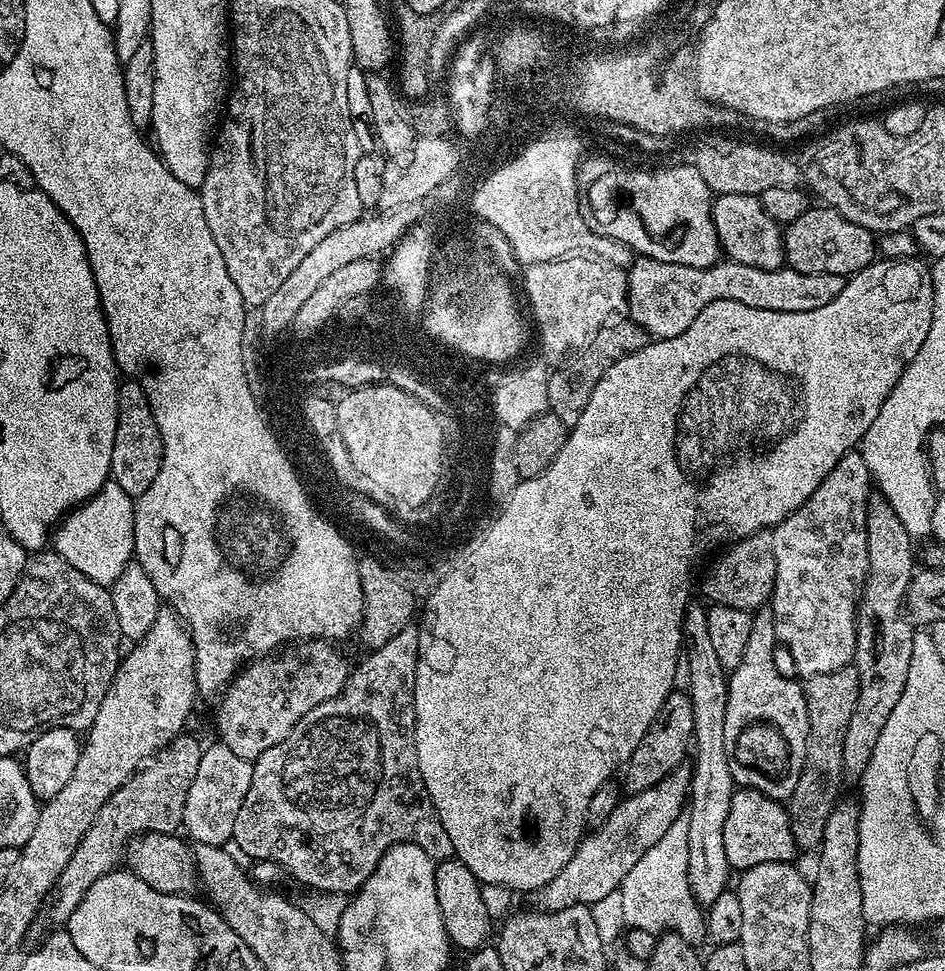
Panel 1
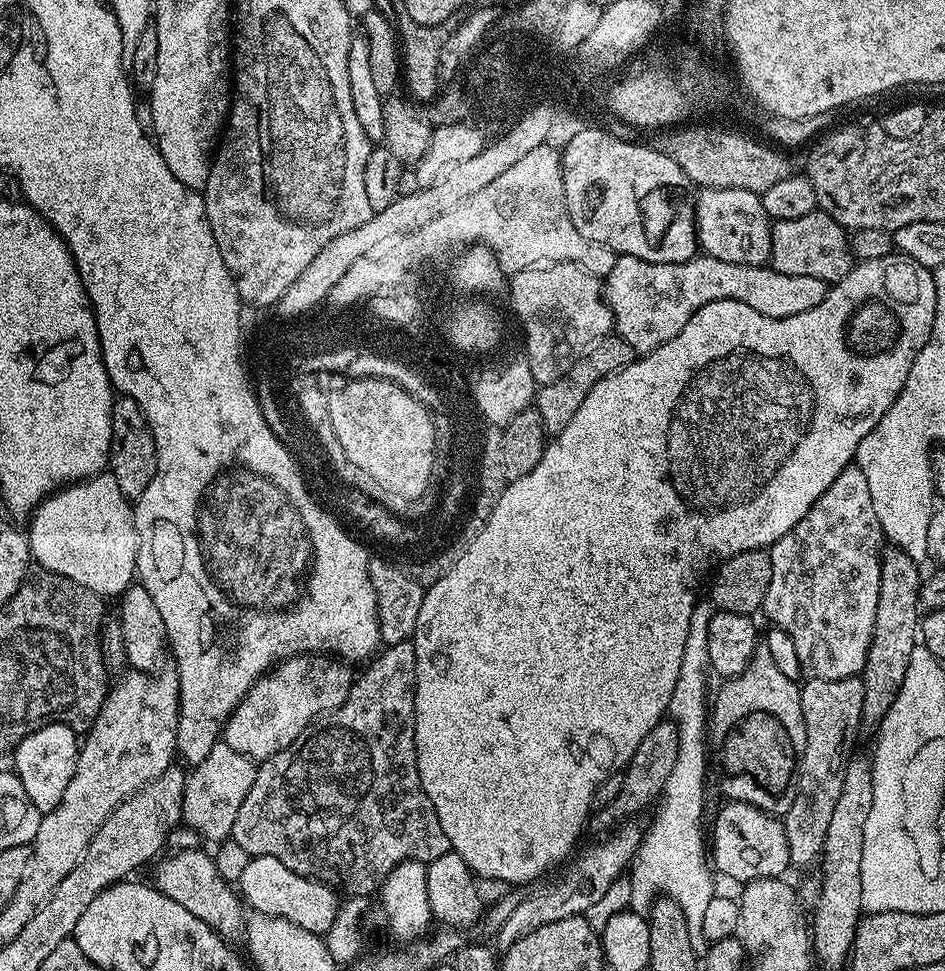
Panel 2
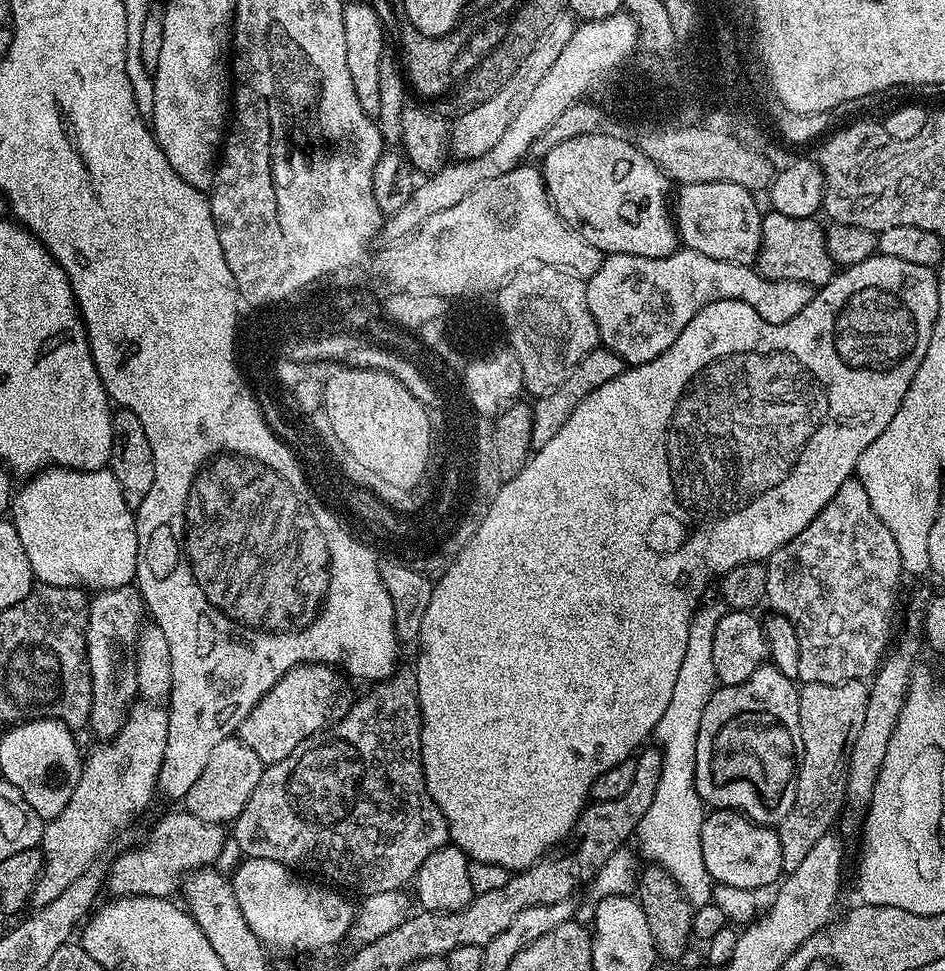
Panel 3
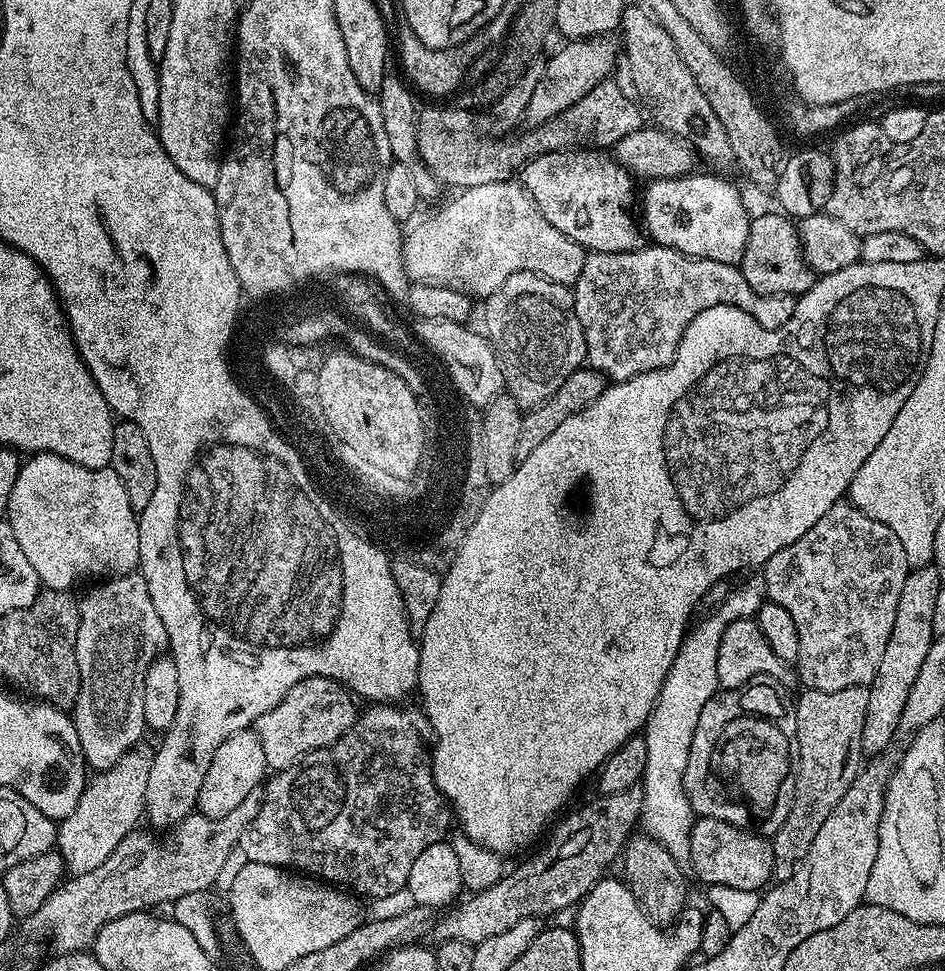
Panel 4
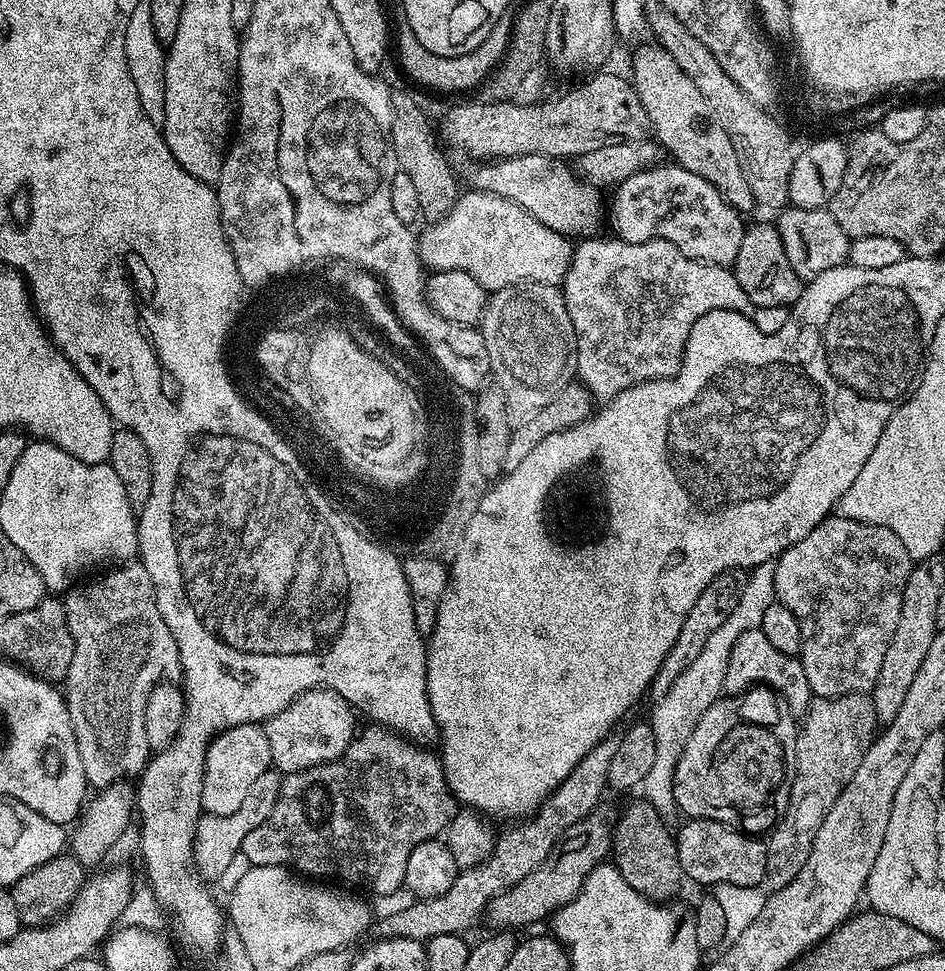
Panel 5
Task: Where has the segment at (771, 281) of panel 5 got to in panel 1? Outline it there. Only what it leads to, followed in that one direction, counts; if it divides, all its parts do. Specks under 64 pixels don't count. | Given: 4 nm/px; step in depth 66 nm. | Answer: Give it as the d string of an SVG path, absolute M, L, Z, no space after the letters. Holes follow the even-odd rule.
M810 206L806 214L786 225L783 233L787 267L802 274L838 274L847 278L870 266L878 256L878 240L871 230L842 218L827 206Z

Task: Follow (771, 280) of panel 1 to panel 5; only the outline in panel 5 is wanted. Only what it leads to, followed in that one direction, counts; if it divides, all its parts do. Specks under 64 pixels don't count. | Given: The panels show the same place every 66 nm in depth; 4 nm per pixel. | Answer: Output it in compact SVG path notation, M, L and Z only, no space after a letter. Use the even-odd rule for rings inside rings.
M584 238L573 247L572 261L566 270L566 278L562 285L562 291L566 298L566 310L570 314L570 322L574 326L574 334L576 335L576 376L579 383L583 384L597 401L613 400L615 396L622 394L622 390L626 390L635 384L642 384L651 380L666 380L669 376L676 375L680 370L680 363L684 357L684 347L694 322L698 322L698 318L702 318L702 314L710 314L710 310L734 310L738 314L750 318L754 322L754 326L758 326L758 330L767 333L777 332L782 330L782 326L786 326L789 309L752 304L750 298L746 298L746 290L742 290L742 286L738 286L738 278L731 267L723 268L717 264L704 264L700 260L691 260L686 254L682 254L682 250L678 250L678 246L674 246L665 240L647 240L641 244L625 244L619 238L600 239Z

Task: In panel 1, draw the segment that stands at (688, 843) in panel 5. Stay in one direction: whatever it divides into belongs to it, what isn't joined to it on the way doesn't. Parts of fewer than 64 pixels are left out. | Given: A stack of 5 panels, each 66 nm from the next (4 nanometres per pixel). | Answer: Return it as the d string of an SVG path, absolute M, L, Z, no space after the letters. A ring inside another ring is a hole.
M737 787L732 793L730 814L724 823L724 841L728 867L732 870L753 868L762 862L792 862L798 855L787 807L753 788Z

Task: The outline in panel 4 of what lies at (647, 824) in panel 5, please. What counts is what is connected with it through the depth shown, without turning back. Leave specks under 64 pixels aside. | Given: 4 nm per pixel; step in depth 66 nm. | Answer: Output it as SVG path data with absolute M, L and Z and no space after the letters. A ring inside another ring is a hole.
M633 834L628 837L628 843L625 844L624 850L622 853L622 865L624 864L624 872L623 875L625 876L626 883L628 885L628 888L631 890L631 892L636 895L636 900L640 903L640 909L646 913L654 923L659 924L661 926L671 926L677 921L679 921L680 913L684 911L685 908L689 907L690 900L688 900L688 880L689 877L686 875L684 877L684 872L682 869L681 861L676 860L671 854L670 850L666 850L666 846L662 846L661 844L656 841L652 836L649 836L647 834Z

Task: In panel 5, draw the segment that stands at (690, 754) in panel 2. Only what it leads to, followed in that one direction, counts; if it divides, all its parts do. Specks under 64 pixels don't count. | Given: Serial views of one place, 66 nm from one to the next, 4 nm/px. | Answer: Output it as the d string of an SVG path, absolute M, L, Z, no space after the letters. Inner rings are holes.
M775 563L759 564L748 572L748 581L742 590L742 598L738 598L738 606L730 610L730 618L706 638L706 646L682 674L678 674L678 682L666 690L666 694L655 701L652 708L650 723L654 730L654 746L658 746L658 754L654 754L654 766L650 774L646 774L642 785L643 799L653 804L665 818L677 815L678 809L674 798L674 770L678 766L678 758L682 758L682 750L686 742L690 742L690 734L694 734L694 726L710 710L714 701L721 699L724 692L724 679L726 678L726 662L730 662L730 650L746 630L759 628L762 614L772 603L777 601L774 590Z

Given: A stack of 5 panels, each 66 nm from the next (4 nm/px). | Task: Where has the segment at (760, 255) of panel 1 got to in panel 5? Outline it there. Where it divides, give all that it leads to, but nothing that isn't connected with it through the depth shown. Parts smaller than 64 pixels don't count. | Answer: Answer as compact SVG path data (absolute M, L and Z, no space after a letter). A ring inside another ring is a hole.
M661 162L655 168L630 174L630 178L615 185L613 192L616 193L612 200L610 196L606 220L625 244L665 240L678 246L691 260L723 268L735 265L744 237L745 217L731 208L706 178L698 178L698 174L675 162Z

